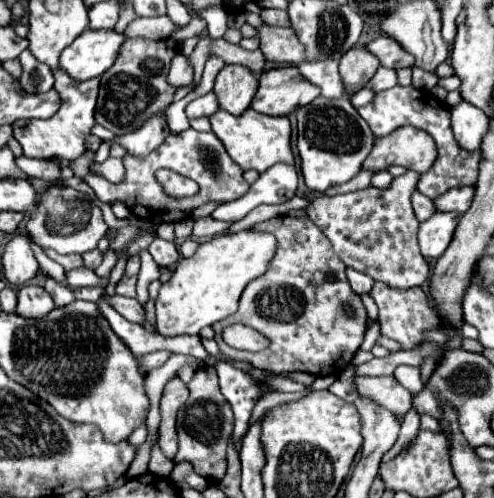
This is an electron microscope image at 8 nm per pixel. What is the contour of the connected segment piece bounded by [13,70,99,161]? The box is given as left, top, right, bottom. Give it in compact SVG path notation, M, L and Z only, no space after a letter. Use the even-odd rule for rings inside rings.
M55 70L55 90L61 94L61 108L55 116L47 120L17 120L13 124L13 134L23 146L23 152L27 158L45 158L45 160L63 158L69 161L77 160L85 152L85 140L91 134L91 128L95 126L95 102L97 102L97 90L99 90L99 78L97 80L85 80L75 82L65 76L65 72Z

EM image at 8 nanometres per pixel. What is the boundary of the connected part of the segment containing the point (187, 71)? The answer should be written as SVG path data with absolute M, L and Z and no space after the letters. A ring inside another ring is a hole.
M177 52L171 60L171 74L169 74L169 84L173 86L183 86L183 84L191 84L193 82L193 66L189 62L187 56L183 56L181 52Z

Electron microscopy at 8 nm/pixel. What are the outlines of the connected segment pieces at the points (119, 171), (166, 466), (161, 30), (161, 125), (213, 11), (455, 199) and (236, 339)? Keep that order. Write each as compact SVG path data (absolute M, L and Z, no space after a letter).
M109 158L109 160L103 162L103 164L97 164L97 162L95 162L95 164L90 167L90 170L115 184L118 184L119 180L125 175L123 162L113 162L113 158Z
M158 439L153 446L149 461L148 472L157 476L169 476L173 470L174 462L167 459L158 446Z
M159 16L159 18L135 18L127 30L125 36L127 38L149 38L149 40L161 40L161 38L169 38L171 32L177 26L173 26L173 22L167 16Z
M163 112L163 114L149 118L147 124L143 128L139 128L137 132L129 132L121 138L115 138L113 142L119 142L133 156L147 156L149 152L153 152L153 148L163 144L169 134L171 134L171 130L167 126L165 112Z
M212 6L198 11L207 23L208 34L212 39L222 38L228 28L228 14L223 8Z
M473 186L453 188L453 190L445 192L445 196L441 196L441 200L433 200L433 204L437 206L439 212L459 212L459 214L463 214L465 210L469 210L473 196L475 196Z
M231 324L222 333L224 341L238 350L259 352L269 346L269 338L261 332L245 326L245 324Z

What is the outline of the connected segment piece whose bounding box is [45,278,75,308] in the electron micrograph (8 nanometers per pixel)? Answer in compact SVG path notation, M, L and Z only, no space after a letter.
M45 278L45 290L51 294L51 298L55 300L55 306L57 306L57 308L69 306L69 304L75 300L75 296L73 296L71 290L59 286L59 284L57 284L55 280L51 280L51 278Z

